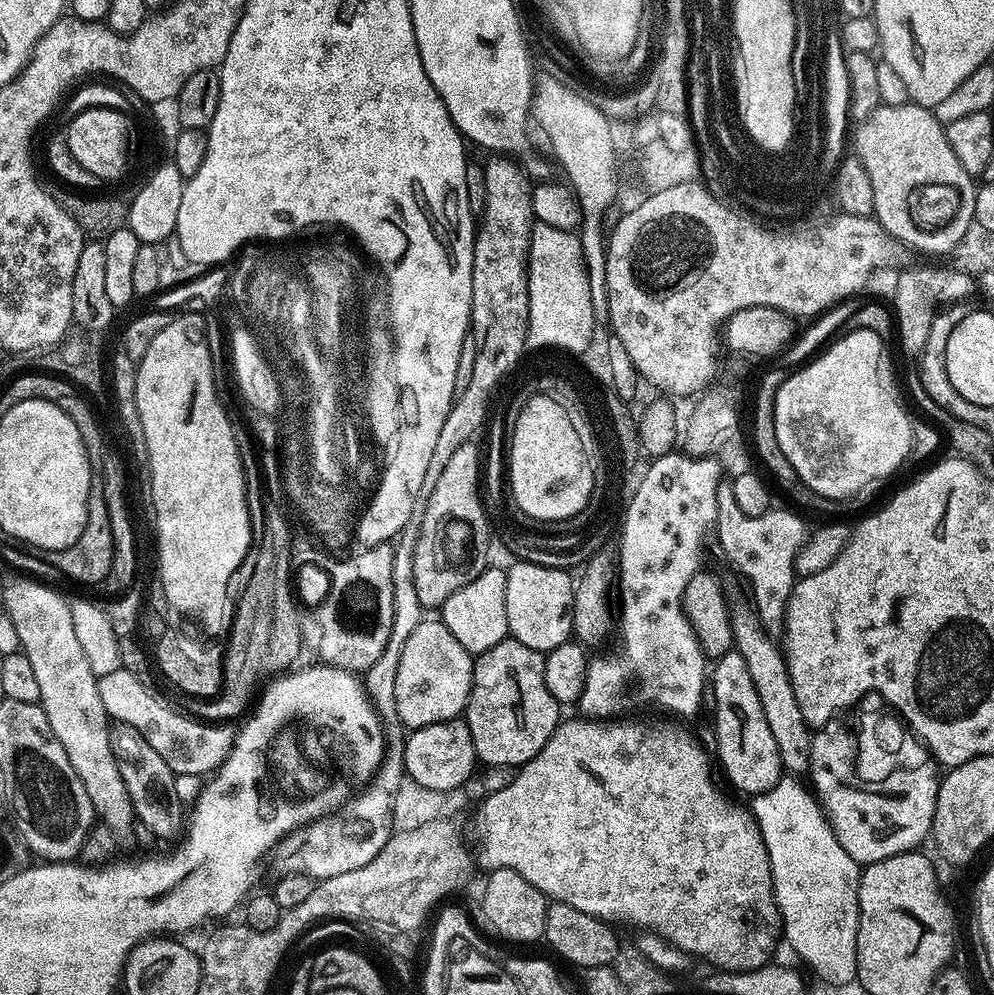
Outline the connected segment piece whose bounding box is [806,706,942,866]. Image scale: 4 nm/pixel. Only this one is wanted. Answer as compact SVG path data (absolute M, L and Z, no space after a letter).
M864 706L851 713L850 725L829 722L819 729L812 737L806 773L807 779L812 779L811 791L832 828L834 838L842 850L846 850L846 854L861 866L919 849L920 843L929 839L942 779L936 761L925 747L922 749L922 762L902 776L880 778L876 776L880 772L864 768L866 764L862 764L860 748L862 722L868 714L876 711L875 707Z

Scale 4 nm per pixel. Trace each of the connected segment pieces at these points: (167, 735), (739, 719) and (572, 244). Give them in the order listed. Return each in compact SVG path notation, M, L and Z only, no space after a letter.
M121 666L115 668L113 672L101 675L98 679L98 690L102 694L102 706L106 706L106 714L116 724L125 724L138 730L138 734L142 734L142 738L146 738L146 742L150 742L150 746L154 746L154 750L166 758L166 766L170 766L177 777L207 777L215 773L228 757L237 729L232 726L217 726L188 714L183 716L182 713L175 712L177 709L168 700L140 682L130 670Z
M735 650L730 651L724 655L721 660L715 661L713 670L710 672L710 683L714 688L715 701L717 703L714 709L714 715L716 715L716 752L720 755L720 764L724 767L724 772L728 775L728 780L737 788L740 792L745 792L748 798L762 794L766 790L770 790L775 786L782 775L782 765L780 762L780 755L778 754L778 745L774 742L774 734L770 734L770 725L766 722L766 714L762 714L762 702L758 702L758 690L754 690L754 682L750 679L750 670L746 670L746 662L742 658L742 654L738 654Z
M539 222L533 223L530 250L528 251L528 344L536 348L565 348L568 352L583 354L591 344L592 332L598 328L598 322L596 322L596 308L592 304L595 303L593 296L590 294L590 278L588 277L588 271L584 265L584 255L582 254L579 235L577 235L575 231L564 231Z

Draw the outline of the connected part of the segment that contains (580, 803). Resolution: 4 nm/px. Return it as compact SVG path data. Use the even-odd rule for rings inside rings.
M579 718L580 720L561 719L558 727L554 730L554 734L550 734L550 738L546 742L546 746L542 746L542 750L538 754L534 754L534 758L530 758L530 762L519 765L514 782L510 782L510 786L505 786L502 790L498 790L498 794L490 794L482 801L484 808L484 864L485 869L509 868L518 874L522 874L522 878L526 878L526 882L530 882L530 886L538 886L538 890L543 896L547 896L549 901L565 904L566 906L574 906L574 910L582 910L582 914L590 914L594 918L605 921L613 926L621 926L620 924L629 924L632 928L645 928L645 933L660 936L666 943L679 948L681 952L689 957L701 956L704 960L709 960L716 970L726 972L752 972L755 968L765 967L773 959L772 951L776 948L776 943L782 940L782 921L780 918L780 908L776 905L776 898L772 890L772 867L770 866L770 858L766 850L766 842L762 838L760 828L756 825L751 811L747 807L744 808L740 804L735 804L718 785L712 781L712 764L708 761L708 756L704 753L704 748L687 732L684 728L679 728L676 724L667 724L664 720L656 720L653 724L635 724L634 721L628 720L632 718Z

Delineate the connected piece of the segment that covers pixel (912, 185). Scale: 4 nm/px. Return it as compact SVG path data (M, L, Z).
M911 102L897 108L886 104L875 108L855 127L854 155L860 159L862 166L866 166L866 174L870 174L874 189L874 219L901 245L909 244L920 252L951 253L974 221L974 198L978 184L973 176L962 170L962 162L958 162L954 150L950 150L945 125L936 119L935 111Z

